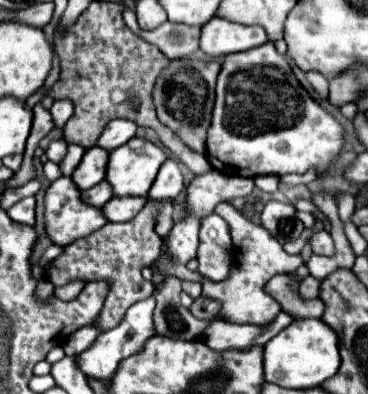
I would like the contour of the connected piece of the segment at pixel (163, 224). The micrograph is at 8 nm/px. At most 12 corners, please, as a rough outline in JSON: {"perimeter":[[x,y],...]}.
{"perimeter":[[172,206],[160,210],[156,232],[164,238],[174,226]]}

